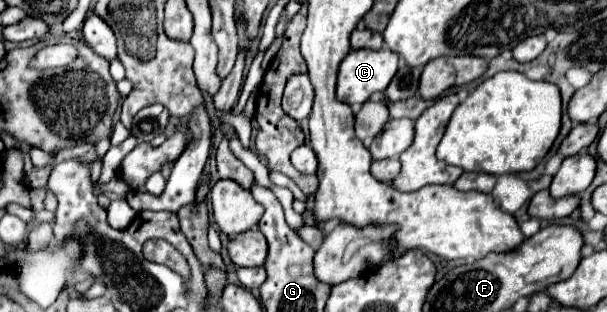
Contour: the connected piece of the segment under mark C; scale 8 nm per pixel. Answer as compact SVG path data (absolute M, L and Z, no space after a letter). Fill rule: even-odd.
M390 49L350 51L338 71L336 97L342 103L364 103L376 91L384 91L398 71L398 55Z

